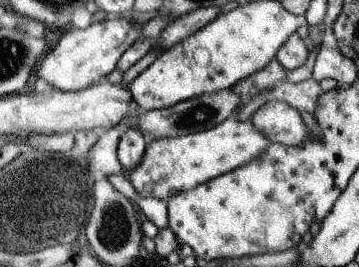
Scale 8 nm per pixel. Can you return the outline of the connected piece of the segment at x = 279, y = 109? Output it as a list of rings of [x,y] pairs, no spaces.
[[[280,100],[264,102],[248,121],[269,142],[300,146],[304,138],[309,137],[309,130],[303,125],[298,111]]]

